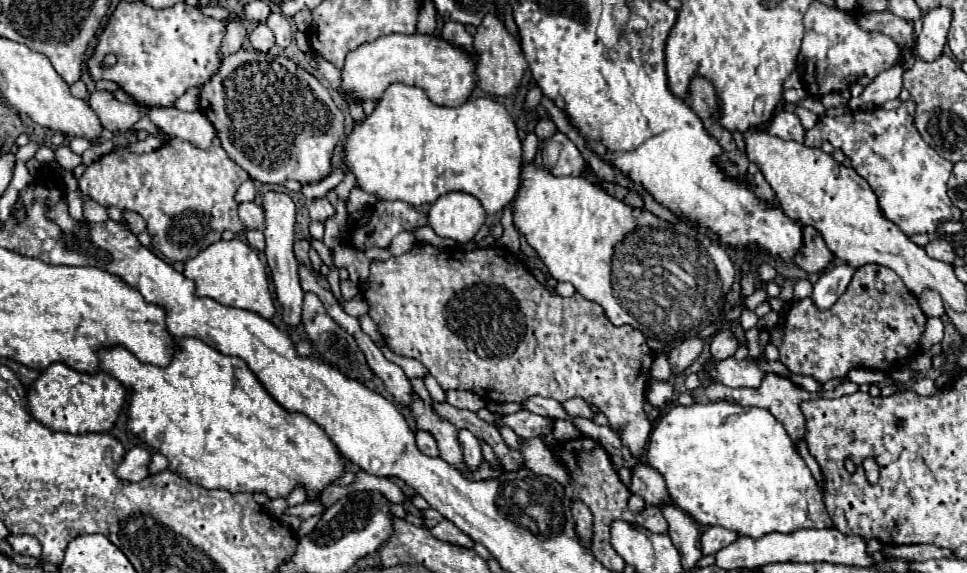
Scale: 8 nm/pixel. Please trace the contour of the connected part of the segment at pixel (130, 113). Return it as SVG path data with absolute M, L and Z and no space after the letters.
M98 91L88 104L98 113L102 127L112 133L124 133L140 119L140 107L136 103L120 103L112 91Z

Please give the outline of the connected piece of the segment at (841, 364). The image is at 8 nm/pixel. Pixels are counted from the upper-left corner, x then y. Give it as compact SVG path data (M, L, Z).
M862 265L832 309L820 313L812 299L792 301L780 361L792 373L812 375L822 383L844 377L852 367L892 373L896 367L906 365L906 359L920 353L924 327L926 315L904 281L888 267Z

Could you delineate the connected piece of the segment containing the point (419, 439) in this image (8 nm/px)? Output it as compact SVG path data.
M418 431L416 433L416 445L424 455L436 457L438 455L438 447L436 447L436 439L432 437L432 433L428 431Z

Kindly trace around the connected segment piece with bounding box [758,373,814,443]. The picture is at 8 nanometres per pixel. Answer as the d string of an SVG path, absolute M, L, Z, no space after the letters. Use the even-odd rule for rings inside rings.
M766 373L758 389L760 395L766 395L766 409L786 427L790 439L798 443L806 435L806 423L802 423L800 403L812 399L814 395L790 383L788 377Z

